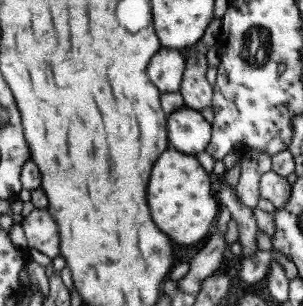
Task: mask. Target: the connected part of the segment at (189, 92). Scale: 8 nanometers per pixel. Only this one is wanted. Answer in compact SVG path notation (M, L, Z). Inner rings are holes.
M214 19L204 30L202 37L189 46L189 54L183 56L185 68L181 75L179 93L183 99L183 105L201 111L204 107L211 105L213 88L206 82L205 53L208 48L215 43L217 36L220 35L221 19Z

